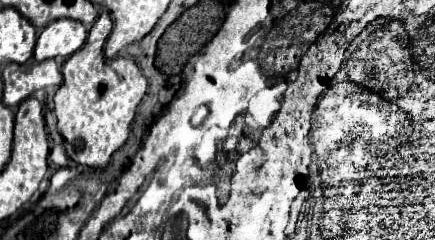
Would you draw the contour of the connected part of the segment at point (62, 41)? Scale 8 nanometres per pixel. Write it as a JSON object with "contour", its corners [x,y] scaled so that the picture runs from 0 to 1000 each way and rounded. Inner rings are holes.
{"contour":[[[129,79],[87,146],[78,246],[101,254],[115,238],[156,238],[193,188],[198,146],[202,129],[184,88]]]}

